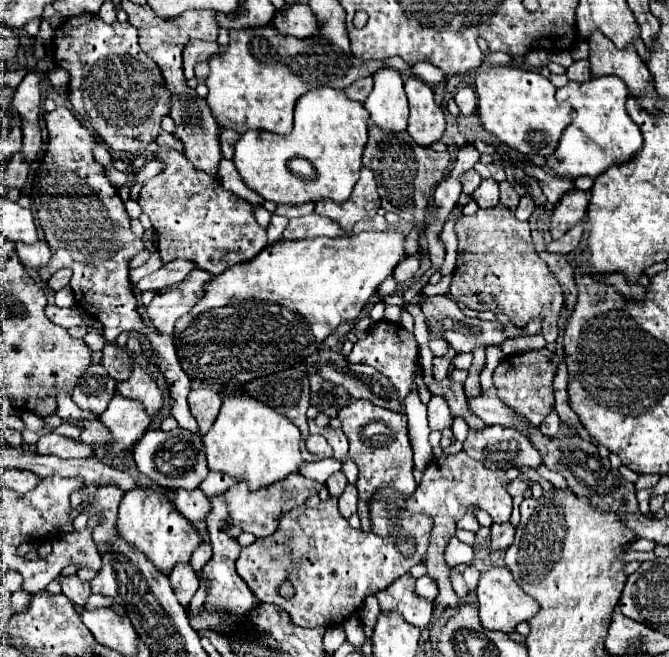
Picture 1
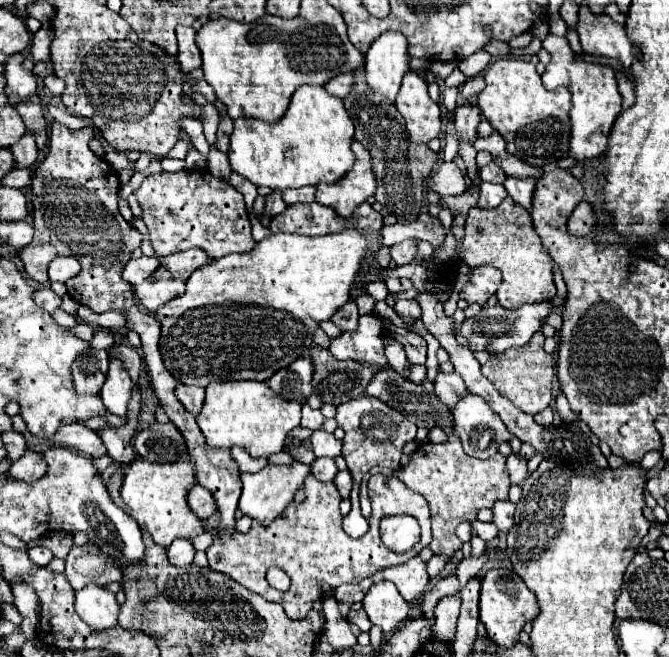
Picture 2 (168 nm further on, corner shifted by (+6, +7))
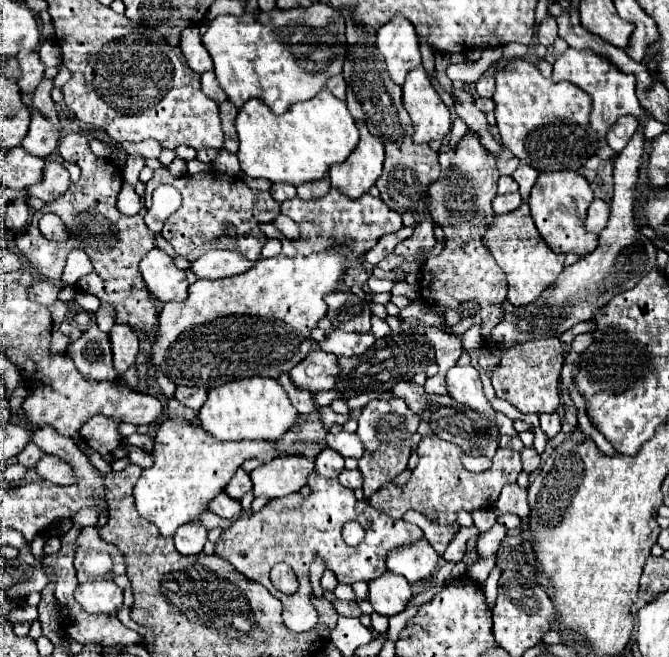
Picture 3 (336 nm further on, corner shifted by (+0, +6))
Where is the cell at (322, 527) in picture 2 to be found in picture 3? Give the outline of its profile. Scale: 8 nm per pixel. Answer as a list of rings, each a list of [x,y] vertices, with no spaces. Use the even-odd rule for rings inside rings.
[[[312,472],[308,476],[308,486],[312,490],[308,498],[290,494],[280,500],[270,500],[262,510],[254,514],[240,516],[236,522],[232,522],[230,528],[222,530],[222,536],[216,542],[214,550],[218,558],[230,562],[248,580],[266,586],[268,592],[282,602],[282,618],[292,632],[306,632],[318,622],[310,586],[310,564],[316,558],[320,558],[326,570],[332,570],[342,584],[354,584],[360,580],[370,582],[386,572],[386,556],[392,550],[416,544],[424,538],[424,532],[418,526],[404,520],[392,520],[372,506],[370,516],[358,516],[358,500],[354,498],[354,492],[350,488],[344,488],[338,480],[328,480]],[[346,520],[356,520],[366,530],[366,536],[358,546],[348,546],[342,540],[342,526]],[[278,562],[288,564],[300,582],[298,592],[292,596],[278,592],[270,582],[270,568]]]

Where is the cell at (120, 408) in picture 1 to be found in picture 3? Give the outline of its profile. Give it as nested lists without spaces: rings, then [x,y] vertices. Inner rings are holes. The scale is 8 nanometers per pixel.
[[[114,326],[110,332],[112,352],[114,352],[114,368],[118,372],[118,378],[124,376],[124,372],[132,366],[136,366],[136,354],[138,354],[138,338],[130,326]]]

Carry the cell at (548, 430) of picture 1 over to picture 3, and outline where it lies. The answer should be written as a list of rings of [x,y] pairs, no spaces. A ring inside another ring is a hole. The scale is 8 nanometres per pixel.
[[[540,414],[540,428],[546,432],[548,438],[556,436],[560,432],[560,418],[558,414]]]

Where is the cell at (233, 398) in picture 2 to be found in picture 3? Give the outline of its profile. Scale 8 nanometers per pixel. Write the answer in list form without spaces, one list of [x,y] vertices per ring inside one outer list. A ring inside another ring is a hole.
[[[246,378],[212,388],[198,412],[198,420],[218,440],[280,440],[298,424],[298,410],[274,378]]]

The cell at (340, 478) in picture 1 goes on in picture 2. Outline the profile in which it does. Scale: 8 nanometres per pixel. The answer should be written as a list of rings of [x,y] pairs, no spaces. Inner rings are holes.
[[[320,457],[320,459],[314,459],[314,463],[310,465],[310,473],[320,481],[332,481],[336,477],[338,469],[336,469],[334,459]]]

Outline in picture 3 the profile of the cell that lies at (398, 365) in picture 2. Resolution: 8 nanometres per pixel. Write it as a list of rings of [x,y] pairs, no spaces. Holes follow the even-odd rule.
[[[372,316],[372,334],[376,338],[386,338],[386,336],[390,336],[390,326],[384,320]]]

